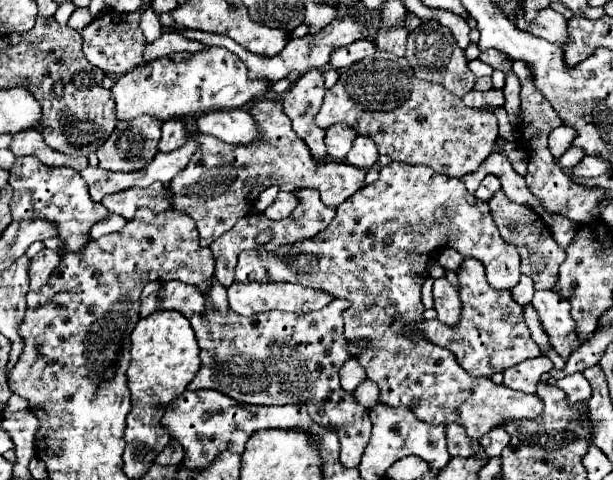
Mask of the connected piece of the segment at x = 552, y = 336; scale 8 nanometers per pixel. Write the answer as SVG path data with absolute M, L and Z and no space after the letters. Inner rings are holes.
M535 291L531 305L541 319L551 347L567 361L571 351L581 347L579 337L575 335L575 321L571 319L571 305L553 291Z

